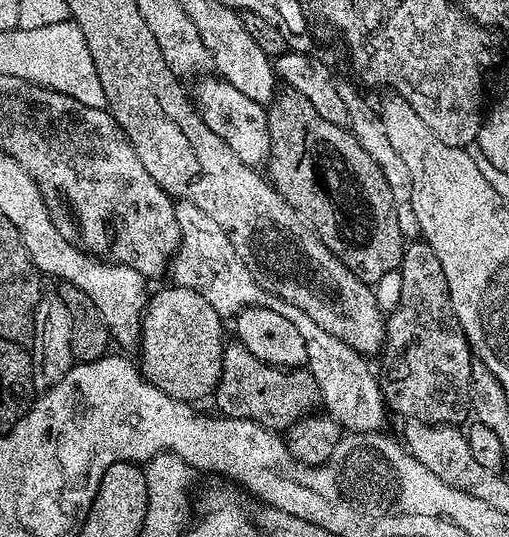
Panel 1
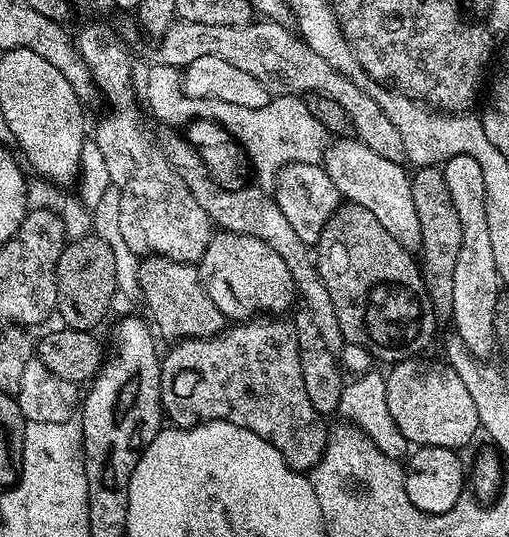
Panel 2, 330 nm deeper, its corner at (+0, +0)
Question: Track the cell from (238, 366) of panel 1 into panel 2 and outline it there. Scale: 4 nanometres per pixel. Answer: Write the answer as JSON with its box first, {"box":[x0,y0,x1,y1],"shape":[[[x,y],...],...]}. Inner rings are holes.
{"box":[140,254,226,342],"shape":[[[149,254],[140,263],[140,293],[142,301],[152,315],[151,323],[168,342],[193,340],[202,336],[216,336],[226,327],[226,317],[220,313],[218,306],[210,299],[204,288],[204,279],[196,264],[187,264],[171,260],[165,256]]]}

